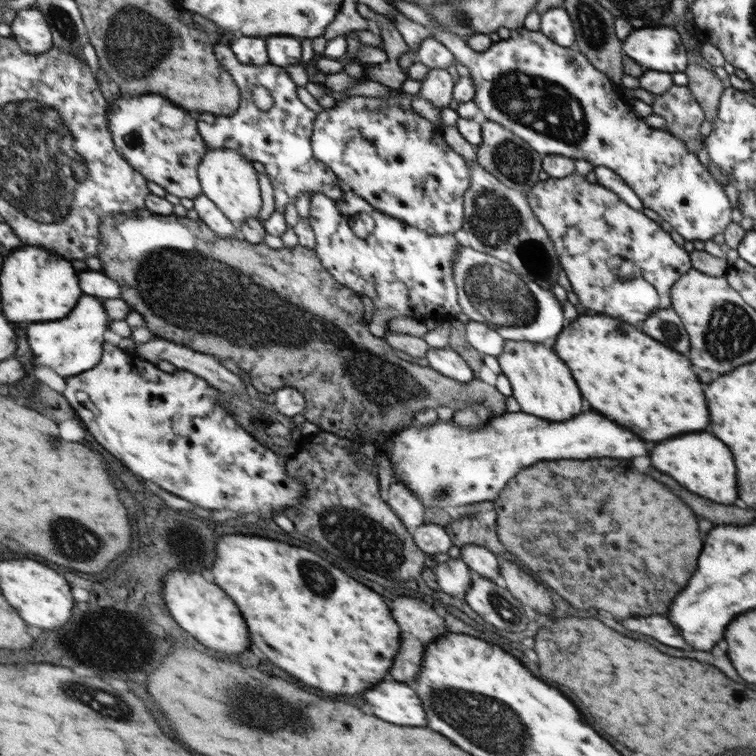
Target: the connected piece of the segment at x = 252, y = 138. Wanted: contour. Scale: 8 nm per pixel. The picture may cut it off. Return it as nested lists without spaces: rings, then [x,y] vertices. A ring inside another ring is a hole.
[[[215,46],[215,56],[223,60],[223,68],[235,76],[235,84],[239,84],[239,92],[243,92],[243,104],[239,112],[229,116],[215,116],[210,113],[198,113],[195,119],[197,130],[206,143],[207,150],[229,148],[239,152],[247,160],[259,162],[269,178],[274,201],[274,210],[283,213],[287,204],[295,204],[299,192],[307,192],[309,196],[321,192],[337,200],[343,196],[343,186],[338,178],[322,161],[315,159],[313,153],[313,111],[305,108],[295,94],[295,83],[290,74],[271,64],[263,66],[245,66],[239,64],[227,46]],[[253,86],[263,86],[273,103],[267,110],[259,110],[253,102]]]

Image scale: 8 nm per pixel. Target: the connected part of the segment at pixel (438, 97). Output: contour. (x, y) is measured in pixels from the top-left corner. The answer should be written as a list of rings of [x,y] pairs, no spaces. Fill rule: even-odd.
[[[429,69],[427,76],[421,80],[421,93],[418,95],[441,110],[448,106],[453,97],[453,85],[453,78],[447,73],[447,70]]]

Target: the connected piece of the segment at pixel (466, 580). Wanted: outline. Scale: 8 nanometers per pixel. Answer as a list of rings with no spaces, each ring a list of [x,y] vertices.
[[[450,558],[445,562],[434,562],[430,563],[432,572],[434,574],[435,582],[439,586],[439,590],[443,594],[448,594],[450,597],[456,597],[463,599],[465,596],[465,589],[469,587],[471,583],[469,568],[466,566],[460,558],[453,559]]]

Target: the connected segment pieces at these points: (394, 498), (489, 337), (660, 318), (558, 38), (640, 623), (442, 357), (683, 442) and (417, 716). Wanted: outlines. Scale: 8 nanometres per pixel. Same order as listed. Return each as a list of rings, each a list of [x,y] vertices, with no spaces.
[[[392,479],[387,488],[386,504],[403,526],[411,528],[423,524],[424,506],[420,504],[419,498],[415,498],[415,492],[403,487],[397,479]]]
[[[471,321],[465,324],[465,340],[481,355],[497,357],[503,350],[504,338],[495,327],[485,322]]]
[[[669,307],[655,311],[649,318],[651,320],[645,320],[641,324],[647,336],[655,336],[655,340],[659,340],[661,344],[667,344],[667,348],[675,348],[675,352],[683,352],[683,356],[689,356],[687,334],[674,309]]]
[[[562,6],[549,8],[538,14],[540,22],[538,32],[546,35],[555,44],[571,47],[574,44],[574,33],[569,16]]]
[[[645,616],[645,618],[627,618],[627,620],[619,620],[619,624],[623,628],[627,628],[629,632],[643,632],[643,636],[649,636],[665,646],[671,648],[681,648],[685,646],[683,640],[679,638],[679,634],[675,632],[675,628],[667,622],[667,618],[663,616]]]
[[[448,346],[445,348],[428,347],[424,357],[427,358],[429,367],[453,380],[469,382],[475,377],[467,363]]]
[[[689,432],[687,436],[675,436],[675,440],[663,440],[663,444],[655,444],[651,448],[651,466],[667,476],[671,476],[677,484],[681,482],[683,488],[687,488],[693,494],[699,494],[703,498],[709,498],[719,504],[729,504],[735,500],[735,468],[731,454],[723,442],[719,442],[715,436],[707,432]]]
[[[383,680],[377,688],[367,688],[363,692],[363,698],[371,706],[373,716],[379,716],[381,720],[387,720],[391,724],[399,726],[423,726],[425,710],[421,710],[420,697],[411,686],[405,686],[403,682],[395,680]]]

